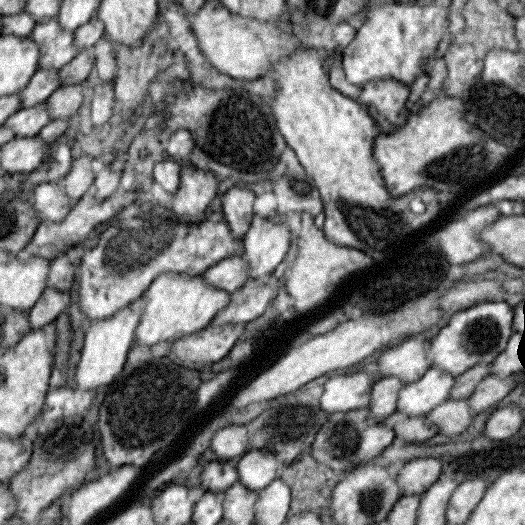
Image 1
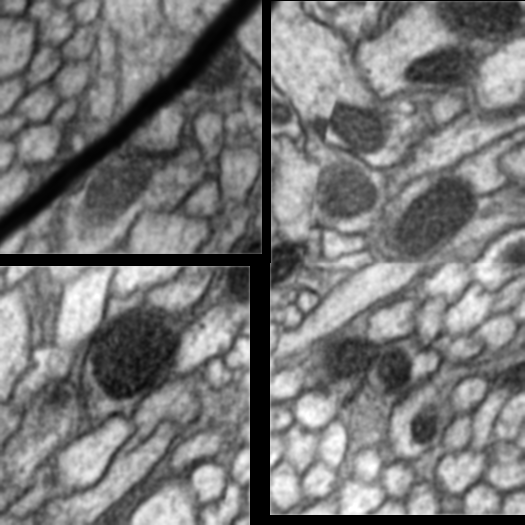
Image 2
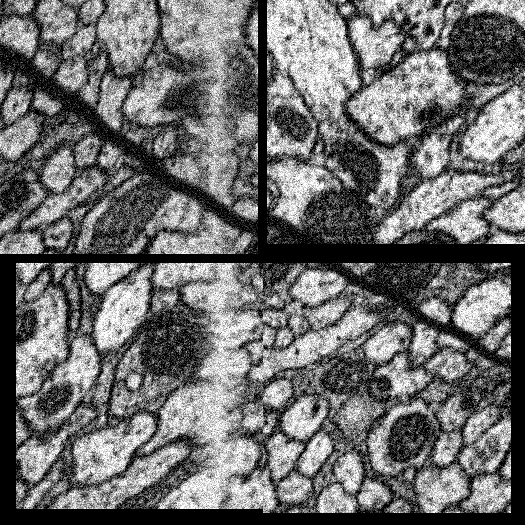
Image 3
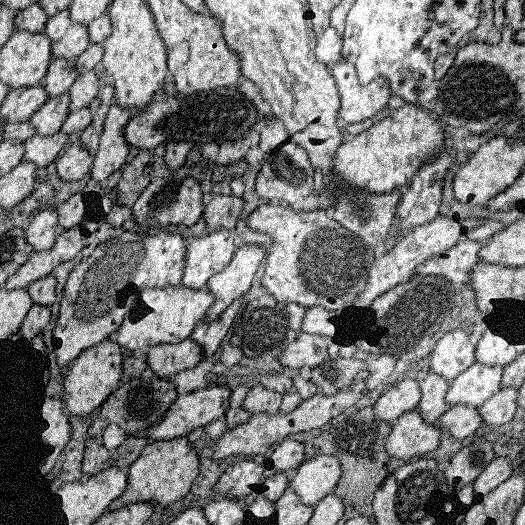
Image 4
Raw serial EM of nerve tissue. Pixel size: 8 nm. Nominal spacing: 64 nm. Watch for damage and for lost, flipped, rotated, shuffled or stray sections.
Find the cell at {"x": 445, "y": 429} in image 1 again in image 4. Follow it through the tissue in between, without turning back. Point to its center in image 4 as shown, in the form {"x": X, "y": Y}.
{"x": 500, "y": 410}

